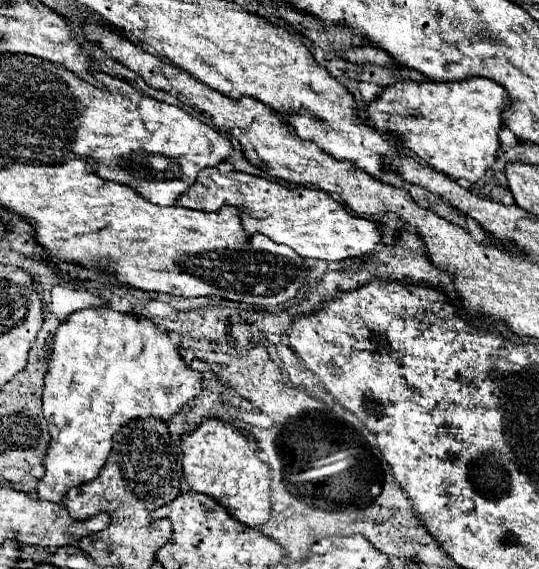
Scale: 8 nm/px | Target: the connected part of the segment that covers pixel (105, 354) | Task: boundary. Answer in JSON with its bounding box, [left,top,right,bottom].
[36,305,202,503]

